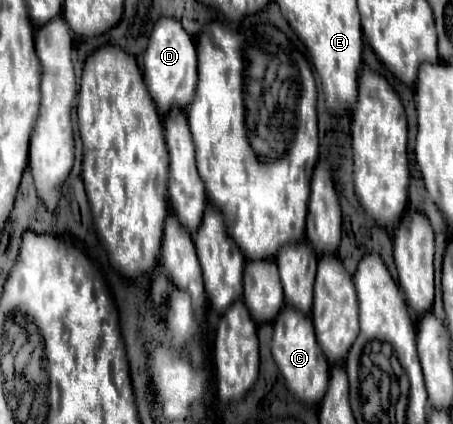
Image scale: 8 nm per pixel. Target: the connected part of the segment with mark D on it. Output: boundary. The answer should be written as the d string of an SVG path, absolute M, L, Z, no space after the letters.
M161 17L155 23L143 57L143 73L147 89L161 113L167 113L171 107L187 107L191 103L197 83L195 41L175 17Z

